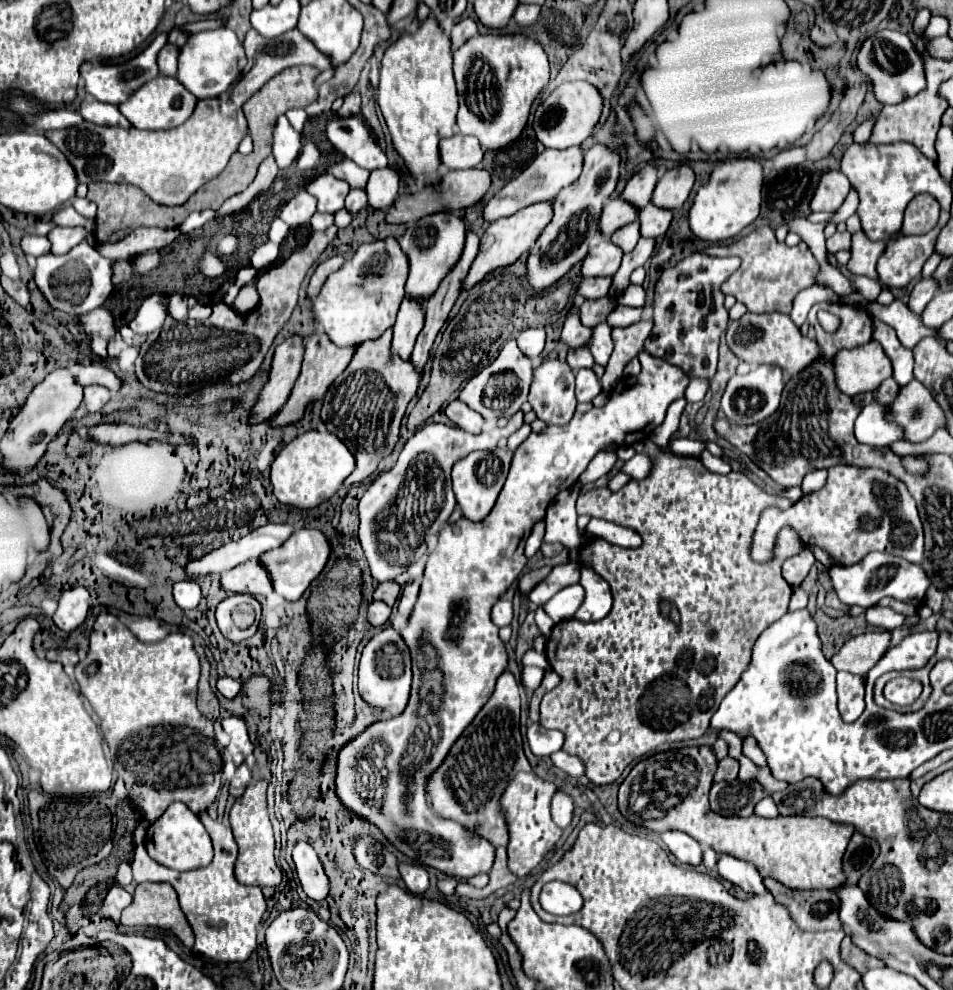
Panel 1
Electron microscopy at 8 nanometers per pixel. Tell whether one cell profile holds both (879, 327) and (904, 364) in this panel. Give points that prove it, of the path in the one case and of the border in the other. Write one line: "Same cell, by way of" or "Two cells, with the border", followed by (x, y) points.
Same cell, by way of (894, 354)

